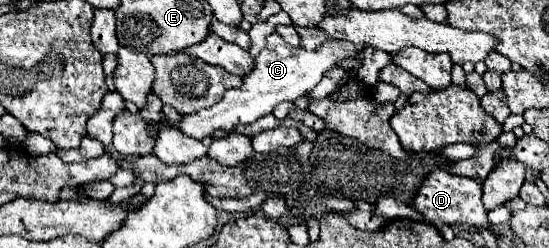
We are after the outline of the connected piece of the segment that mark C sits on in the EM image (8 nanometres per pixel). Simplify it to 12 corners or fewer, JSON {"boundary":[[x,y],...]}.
{"boundary":[[275,32],[239,88],[183,116],[195,140],[297,100],[363,48],[329,38],[293,48]]}

